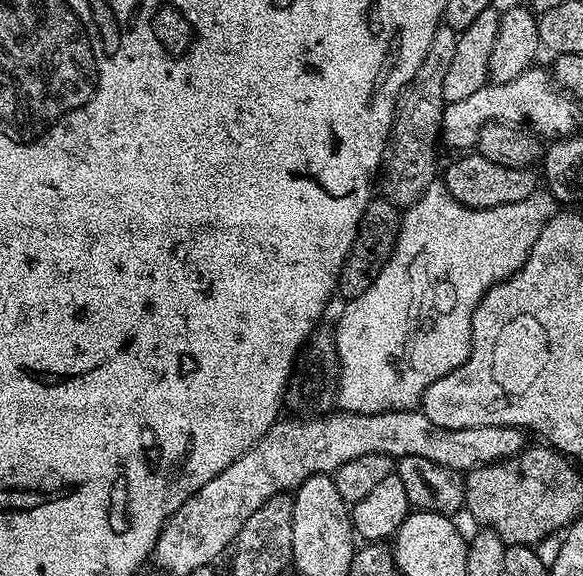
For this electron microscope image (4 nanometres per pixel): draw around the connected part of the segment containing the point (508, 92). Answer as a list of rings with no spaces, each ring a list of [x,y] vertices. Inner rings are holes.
[[[530,74],[519,75],[511,83],[494,85],[487,83],[479,87],[479,91],[473,92],[467,99],[450,101],[446,104],[441,120],[440,144],[449,149],[461,149],[457,151],[469,151],[474,148],[479,139],[479,131],[489,121],[505,121],[508,125],[525,127],[528,121],[537,121],[537,105],[541,105],[540,80],[530,80]]]

